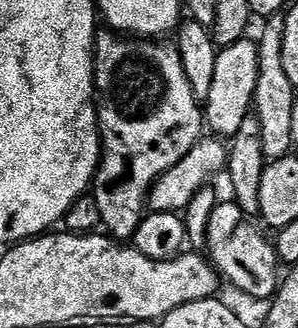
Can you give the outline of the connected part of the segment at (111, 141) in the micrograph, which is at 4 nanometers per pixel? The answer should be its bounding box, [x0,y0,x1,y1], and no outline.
[92,32,204,240]

